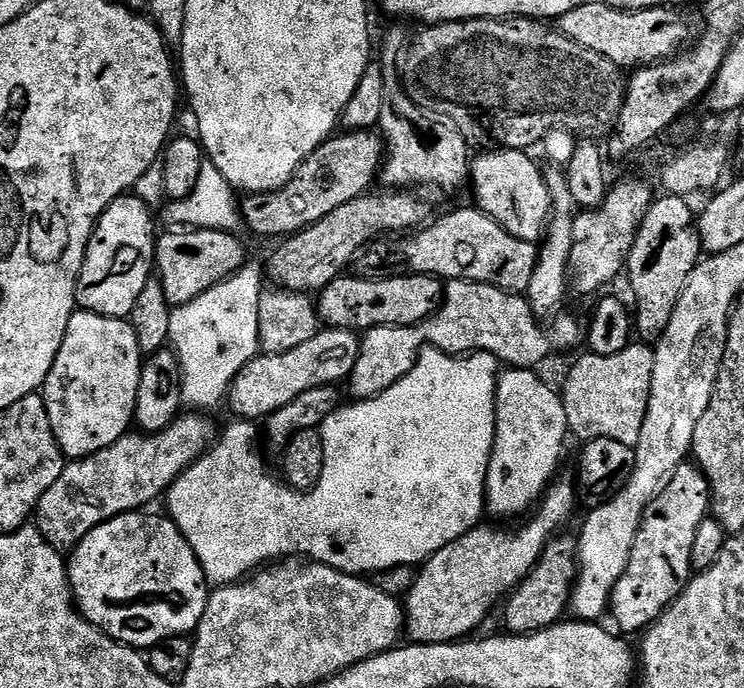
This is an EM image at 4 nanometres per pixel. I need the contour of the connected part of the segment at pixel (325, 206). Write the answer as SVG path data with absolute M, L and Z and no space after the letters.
M376 130L366 132L341 131L328 137L328 141L298 166L288 182L273 192L254 192L239 201L243 223L260 236L287 238L308 228L318 218L338 210L346 202L365 195L377 183L382 172L386 149Z

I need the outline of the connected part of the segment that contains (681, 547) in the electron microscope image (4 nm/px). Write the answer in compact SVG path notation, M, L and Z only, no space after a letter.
M685 462L676 467L668 483L658 494L658 498L654 498L654 502L646 506L646 514L642 518L642 526L638 530L638 538L630 554L630 562L612 591L610 616L616 619L621 633L643 633L684 593L684 587L694 572L691 566L694 536L698 532L700 523L709 515L711 498L712 491L708 488L708 480L704 477L703 470L697 468L695 463Z

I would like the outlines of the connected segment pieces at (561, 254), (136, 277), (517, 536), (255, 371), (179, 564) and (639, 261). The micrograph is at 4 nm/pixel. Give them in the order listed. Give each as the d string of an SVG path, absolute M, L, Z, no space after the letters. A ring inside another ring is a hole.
M552 168L545 173L547 188L550 190L552 200L552 213L545 228L542 245L537 253L537 261L534 275L530 278L530 286L527 288L525 297L531 306L532 313L537 321L550 322L554 320L560 310L557 310L565 296L568 296L568 266L570 251L573 249L576 207L571 197L567 175L558 168ZM552 170L552 171L550 171ZM544 244L544 246L543 246ZM545 320L545 321L544 321Z
M135 194L120 196L100 215L84 255L76 287L76 302L83 311L93 312L99 316L131 317L134 302L138 302L138 294L142 294L146 282L154 276L158 228L152 225L152 216L153 213Z
M553 479L549 484L542 503L535 509L536 517L529 524L513 532L504 528L495 532L485 526L474 527L424 561L416 573L414 586L402 600L403 627L411 643L444 644L471 637L475 633L472 631L487 618L488 611L531 574L548 541L563 529L560 527L578 508L575 483L571 479L560 479Z
M325 327L310 342L295 350L286 350L286 354L257 354L242 371L236 375L232 388L226 397L227 407L236 411L237 417L249 422L263 421L270 414L290 406L298 394L314 390L314 386L336 384L347 381L354 370L354 362L360 353L360 336L346 328Z
M144 510L123 512L121 516L90 530L79 546L72 549L67 561L72 599L80 613L107 636L137 650L152 648L171 636L195 633L210 595L210 585L202 566L176 523L164 514L148 514Z
M671 194L661 197L649 204L626 261L626 277L632 283L632 296L636 299L634 332L644 342L659 340L666 326L670 326L670 314L674 314L674 306L678 306L678 298L690 274L702 259L698 224L689 201Z

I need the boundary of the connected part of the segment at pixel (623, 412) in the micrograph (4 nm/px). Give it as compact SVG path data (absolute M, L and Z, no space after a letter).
M633 342L626 350L609 356L584 354L573 363L562 387L569 433L580 442L614 438L622 446L635 448L650 402L655 351L647 343Z

